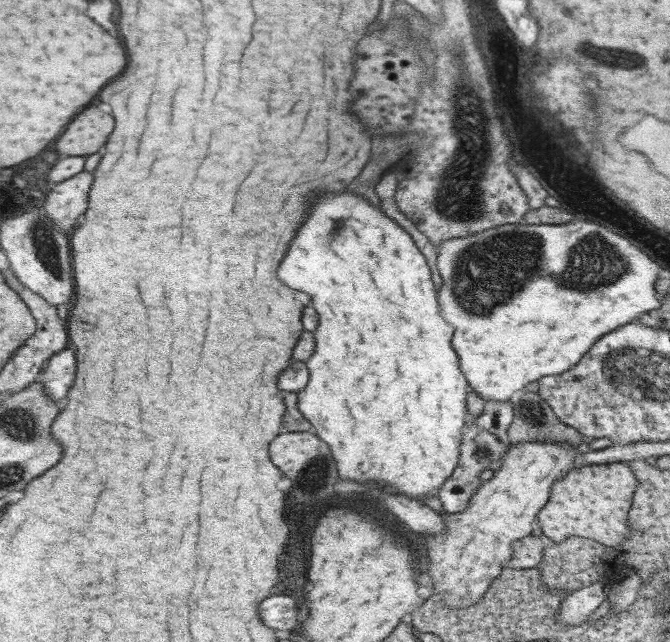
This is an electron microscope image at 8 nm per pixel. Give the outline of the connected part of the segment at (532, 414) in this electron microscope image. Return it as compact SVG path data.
M527 391L521 400L533 400L539 402L531 404L531 408L519 407L515 404L512 407L513 418L507 429L508 440L511 445L520 442L563 442L569 443L572 447L579 446L585 438L573 427L562 423L551 412L549 406L541 402L541 397L536 392Z

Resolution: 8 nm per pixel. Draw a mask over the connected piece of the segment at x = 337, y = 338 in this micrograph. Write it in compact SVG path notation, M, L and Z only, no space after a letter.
M341 190L339 194L323 194L323 198L319 198L319 202L315 202L315 206L311 208L307 222L303 224L303 230L299 230L299 238L291 242L291 250L287 252L287 258L279 268L279 278L283 278L283 282L291 288L307 292L321 314L321 324L315 332L317 350L309 360L310 381L303 390L297 392L300 400L298 409L314 426L315 434L323 438L327 446L331 446L331 454L335 454L335 462L339 462L339 478L363 482L363 484L391 486L398 495L417 499L418 502L423 502L429 494L435 494L435 491L431 491L439 488L457 466L457 456L460 455L461 426L465 420L467 382L465 382L465 375L457 366L459 364L457 355L453 347L449 346L449 338L454 328L439 316L437 292L433 288L427 262L423 254L415 248L409 234L403 228L399 228L391 218L383 216L379 208L371 206L365 198L353 194L351 190Z

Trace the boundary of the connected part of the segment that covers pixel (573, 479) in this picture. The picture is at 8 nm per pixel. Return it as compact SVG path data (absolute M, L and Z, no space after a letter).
M625 462L575 468L567 478L555 482L555 490L551 490L551 502L546 502L543 510L539 510L538 527L541 534L553 542L561 542L567 536L581 536L601 542L603 546L621 544L629 532L625 522L635 486L637 480Z

